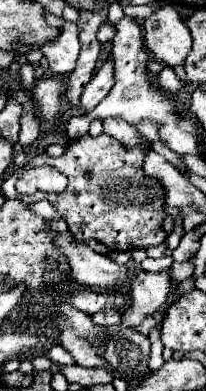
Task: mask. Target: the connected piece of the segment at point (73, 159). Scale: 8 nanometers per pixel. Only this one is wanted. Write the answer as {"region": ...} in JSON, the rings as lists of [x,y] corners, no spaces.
{"region":[[[101,133],[99,137],[81,137],[71,141],[61,157],[39,153],[25,165],[53,165],[69,179],[67,189],[59,195],[21,195],[21,199],[25,203],[47,199],[67,221],[75,241],[95,239],[111,251],[155,247],[167,237],[161,227],[165,211],[161,209],[161,185],[157,185],[157,181],[149,181],[149,177],[143,177],[141,173],[141,157],[145,157],[145,153],[147,147],[125,151],[125,147],[107,133]]]}

